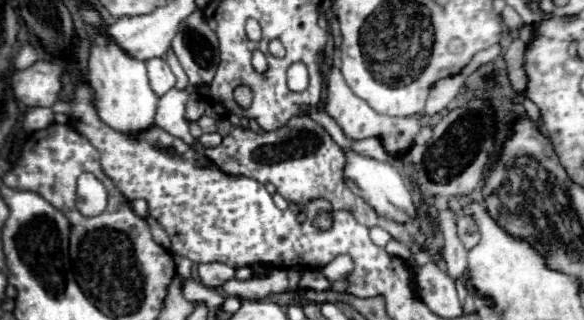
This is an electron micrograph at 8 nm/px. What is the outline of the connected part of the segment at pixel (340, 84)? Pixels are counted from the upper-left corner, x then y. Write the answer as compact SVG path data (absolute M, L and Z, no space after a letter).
M329 68L327 72L327 98L323 102L323 110L341 126L341 130L347 134L347 138L353 140L363 140L363 138L379 138L385 152L389 156L403 156L409 152L409 148L413 146L415 136L421 130L419 118L417 116L407 116L407 118L389 118L389 116L381 116L375 114L375 110L371 110L367 106L367 102L363 102L361 98L357 98L349 86L345 84L341 72L337 68Z

